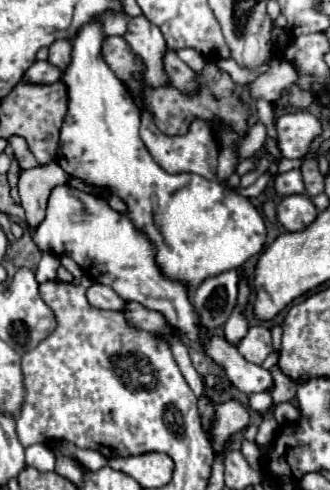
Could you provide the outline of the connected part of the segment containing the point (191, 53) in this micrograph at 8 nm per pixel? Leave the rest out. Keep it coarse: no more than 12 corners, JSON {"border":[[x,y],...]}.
{"border":[[178,49],[176,53],[196,73],[206,65],[198,49]]}

